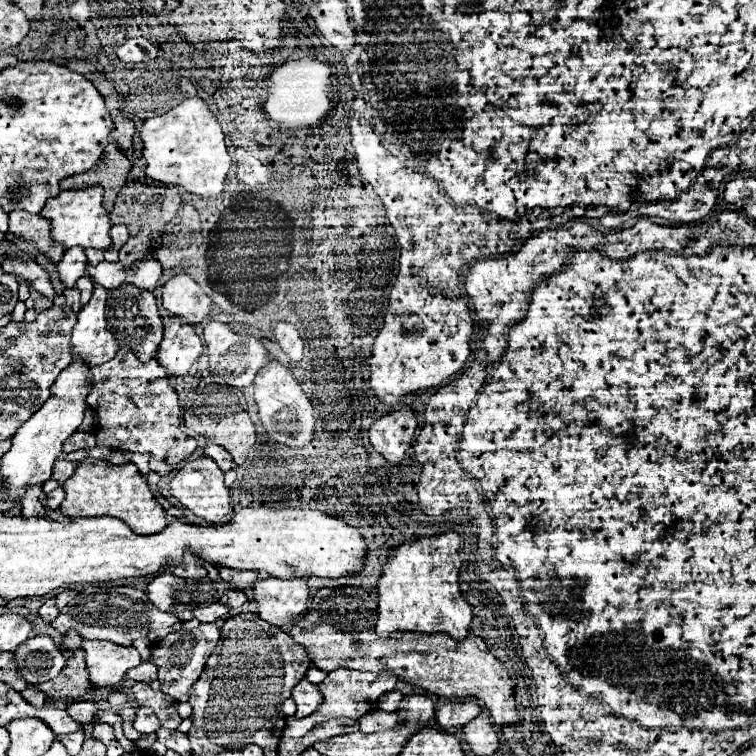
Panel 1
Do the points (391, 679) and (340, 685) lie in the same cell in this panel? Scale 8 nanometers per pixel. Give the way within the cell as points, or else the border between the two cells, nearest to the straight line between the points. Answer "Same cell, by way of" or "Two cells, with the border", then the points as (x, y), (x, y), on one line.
Same cell, by way of (369, 692)

